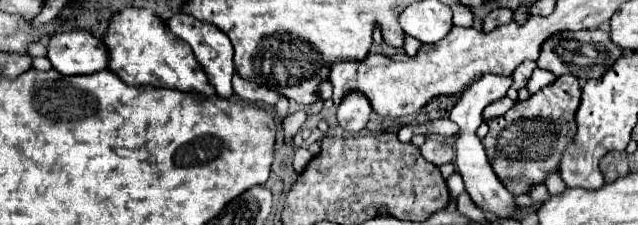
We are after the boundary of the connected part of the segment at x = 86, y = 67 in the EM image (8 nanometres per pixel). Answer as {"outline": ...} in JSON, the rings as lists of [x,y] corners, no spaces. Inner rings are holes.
{"outline":[[[56,32],[48,42],[48,60],[66,74],[96,74],[108,70],[108,48],[90,32]]]}

